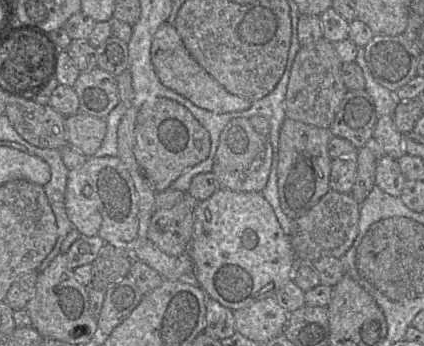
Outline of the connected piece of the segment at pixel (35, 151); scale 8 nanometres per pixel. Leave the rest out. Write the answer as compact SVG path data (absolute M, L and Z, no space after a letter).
M25 141L25 148L29 154L45 161L50 168L50 180L43 188L56 219L57 240L51 252L37 268L37 271L42 272L57 256L57 253L61 253L60 250L63 240L73 229L73 225L66 214L65 208L65 191L69 170L63 163L58 150L38 148L27 141Z

